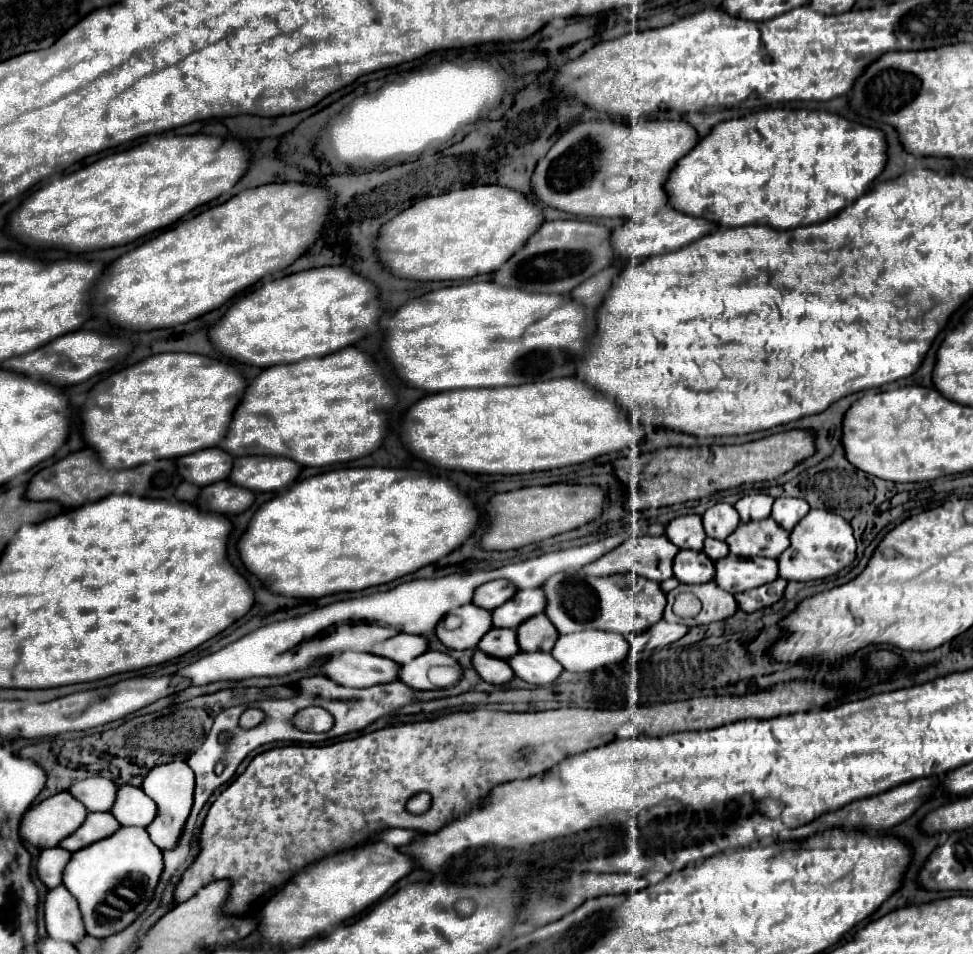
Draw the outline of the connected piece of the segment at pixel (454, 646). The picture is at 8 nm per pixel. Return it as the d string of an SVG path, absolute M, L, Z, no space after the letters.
M465 604L453 612L455 616L461 618L461 626L455 630L447 630L443 622L437 624L437 638L451 650L467 650L467 648L477 648L479 638L491 630L491 612L475 606L475 604Z

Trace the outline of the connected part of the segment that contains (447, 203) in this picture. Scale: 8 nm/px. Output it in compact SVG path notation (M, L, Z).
M471 186L441 196L429 196L397 214L381 228L377 250L383 266L401 278L465 280L477 274L495 272L499 266L503 266L503 262L507 262L515 250L521 250L527 244L527 238L539 230L539 224L543 224L541 208L527 200L521 192L505 186Z

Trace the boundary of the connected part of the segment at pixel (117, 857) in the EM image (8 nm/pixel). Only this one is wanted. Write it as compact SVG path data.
M119 828L111 838L77 850L63 870L63 886L77 898L87 934L107 938L137 920L147 908L163 872L163 852L143 828Z

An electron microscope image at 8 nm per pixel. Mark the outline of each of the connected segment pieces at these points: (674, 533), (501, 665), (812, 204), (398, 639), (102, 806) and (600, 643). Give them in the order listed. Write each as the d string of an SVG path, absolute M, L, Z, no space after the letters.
M689 514L675 518L667 526L667 538L681 550L703 550L705 532L701 524L701 516Z
M481 650L475 652L473 656L473 666L477 670L477 674L481 674L481 678L489 684L495 686L503 686L507 682L511 682L515 678L515 672L511 670L511 666L507 664L507 660L501 658L491 658L487 654L483 654Z
M765 108L743 118L717 124L697 146L683 156L667 182L671 206L705 218L723 228L765 224L779 230L823 222L863 196L889 160L885 132L863 126L827 110Z
M397 634L397 636L377 644L371 652L385 656L385 658L391 658L403 666L403 664L411 662L413 658L421 656L423 652L427 652L427 640L425 640L425 636Z
M93 776L81 782L75 782L69 792L87 806L89 812L109 812L115 804L117 786L101 776Z
M601 630L565 634L551 650L551 656L569 672L593 672L609 664L619 664L627 654L629 642L623 636Z

